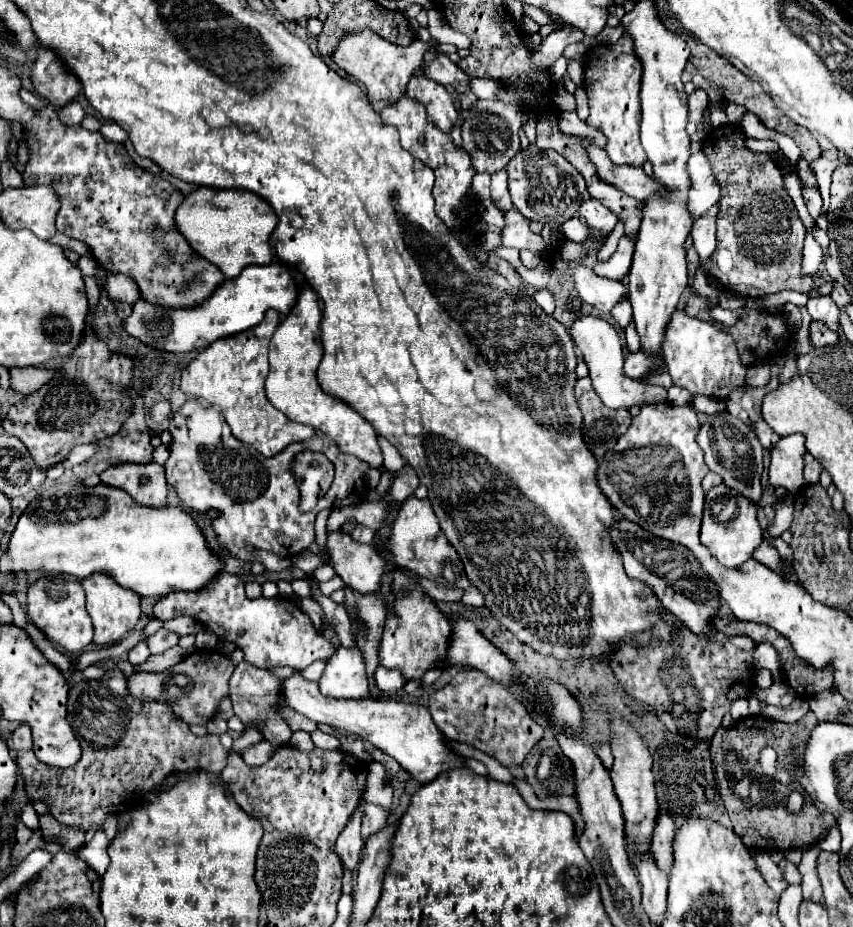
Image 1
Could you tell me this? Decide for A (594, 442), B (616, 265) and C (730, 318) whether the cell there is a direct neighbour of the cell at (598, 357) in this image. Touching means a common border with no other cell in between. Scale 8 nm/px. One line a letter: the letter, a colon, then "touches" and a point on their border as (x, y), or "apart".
A: touches (601, 399)
B: apart
C: apart

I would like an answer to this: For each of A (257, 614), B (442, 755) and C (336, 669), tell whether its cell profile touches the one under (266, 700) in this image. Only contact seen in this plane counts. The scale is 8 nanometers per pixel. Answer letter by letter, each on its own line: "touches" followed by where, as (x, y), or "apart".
A: touches (255, 665)
B: touches (282, 694)
C: apart

